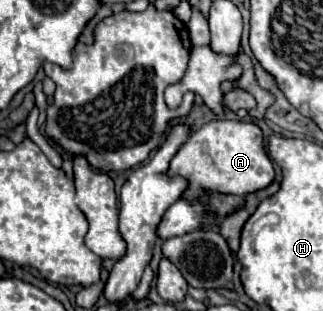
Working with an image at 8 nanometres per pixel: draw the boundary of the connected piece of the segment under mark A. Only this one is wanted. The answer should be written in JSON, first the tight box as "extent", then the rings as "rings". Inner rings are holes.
{"extent":[166,119,274,203],"rings":[[[216,119],[204,123],[190,139],[178,149],[166,171],[170,177],[184,177],[188,187],[182,199],[190,203],[206,203],[212,193],[220,195],[248,195],[268,187],[274,179],[274,167],[264,151],[264,137],[258,125],[248,121]]]}

